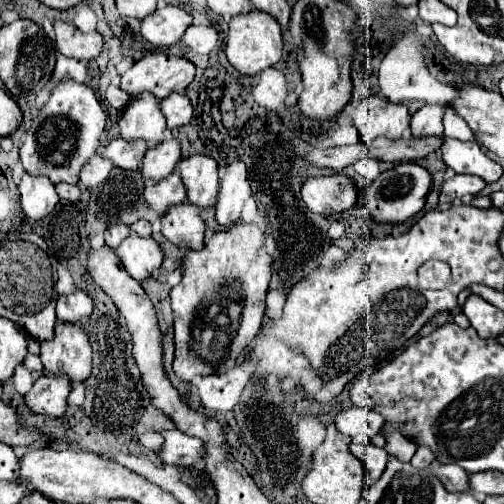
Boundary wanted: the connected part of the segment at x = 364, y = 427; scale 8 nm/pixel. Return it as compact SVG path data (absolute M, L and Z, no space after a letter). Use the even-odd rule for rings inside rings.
M351 407L351 409L339 411L335 415L335 427L343 435L349 435L349 437L371 439L383 427L383 417L377 411L371 411L371 409Z

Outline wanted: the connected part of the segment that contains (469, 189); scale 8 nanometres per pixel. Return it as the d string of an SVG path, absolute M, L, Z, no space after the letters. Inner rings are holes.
M455 175L453 179L443 183L441 195L439 195L439 205L447 207L463 195L477 195L485 185L487 183L477 175Z

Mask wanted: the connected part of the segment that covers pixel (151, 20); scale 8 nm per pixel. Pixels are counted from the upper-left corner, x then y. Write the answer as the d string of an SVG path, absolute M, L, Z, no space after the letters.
M161 5L155 13L141 21L141 35L155 47L169 47L183 37L191 23L193 17L185 9Z

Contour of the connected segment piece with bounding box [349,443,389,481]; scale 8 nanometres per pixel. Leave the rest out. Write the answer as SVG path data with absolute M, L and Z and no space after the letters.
M351 443L351 453L365 465L365 471L367 471L367 477L371 481L377 481L381 477L381 473L385 471L385 465L387 465L387 451L381 449L381 447L373 447L373 445L355 445Z

